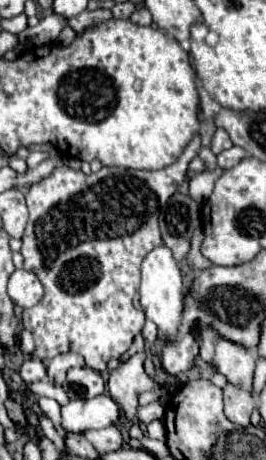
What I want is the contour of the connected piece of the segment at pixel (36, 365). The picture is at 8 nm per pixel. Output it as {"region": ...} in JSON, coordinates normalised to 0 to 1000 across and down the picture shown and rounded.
{"region":[[[117,776],[117,780],[102,780],[102,785],[79,793],[71,815],[79,815],[79,824],[86,824],[94,833],[162,828],[162,824],[177,820],[177,798],[169,798],[169,789],[162,789],[154,780]]]}

